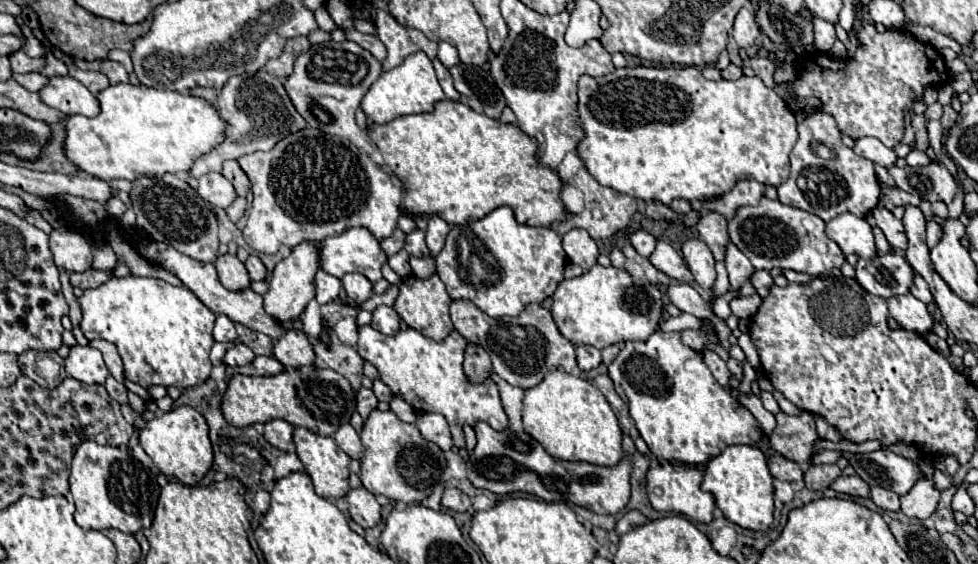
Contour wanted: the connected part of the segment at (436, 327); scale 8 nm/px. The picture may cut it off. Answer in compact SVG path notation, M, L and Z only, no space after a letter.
M434 274L432 278L416 278L416 276L410 276L410 278L404 278L402 284L400 284L400 294L396 298L396 312L398 316L412 328L416 328L418 332L422 332L424 336L436 340L436 342L442 342L452 330L452 320L450 320L450 296L446 292L446 286L442 284L442 280Z

